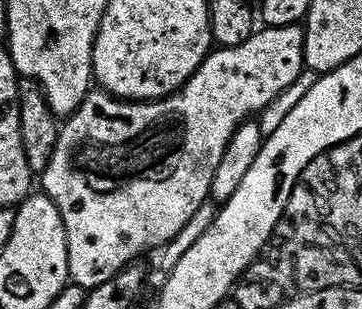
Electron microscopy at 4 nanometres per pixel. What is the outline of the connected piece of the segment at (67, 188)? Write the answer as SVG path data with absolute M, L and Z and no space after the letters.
M291 23L277 27L261 26L253 30L252 36L242 41L242 45L209 50L202 65L198 65L198 69L186 80L183 87L173 95L165 95L163 99L151 101L120 99L103 89L89 90L82 105L78 105L78 109L60 123L58 141L54 145L54 157L50 157L50 165L46 165L42 172L43 194L48 195L50 201L54 201L62 217L68 246L69 280L83 287L97 287L102 285L102 281L110 281L110 277L114 277L114 273L121 271L127 263L139 260L143 251L148 251L151 247L159 249L170 242L174 233L178 233L178 229L182 229L182 225L190 221L190 216L198 210L198 205L202 205L209 198L214 181L214 169L218 169L218 161L222 161L222 153L226 153L226 145L230 137L234 137L234 129L238 129L240 123L251 120L253 116L263 111L266 105L270 105L270 101L274 101L274 97L278 97L278 93L282 93L282 89L286 89L286 85L294 85L294 77L298 77L302 70L305 70L304 28L300 23Z

